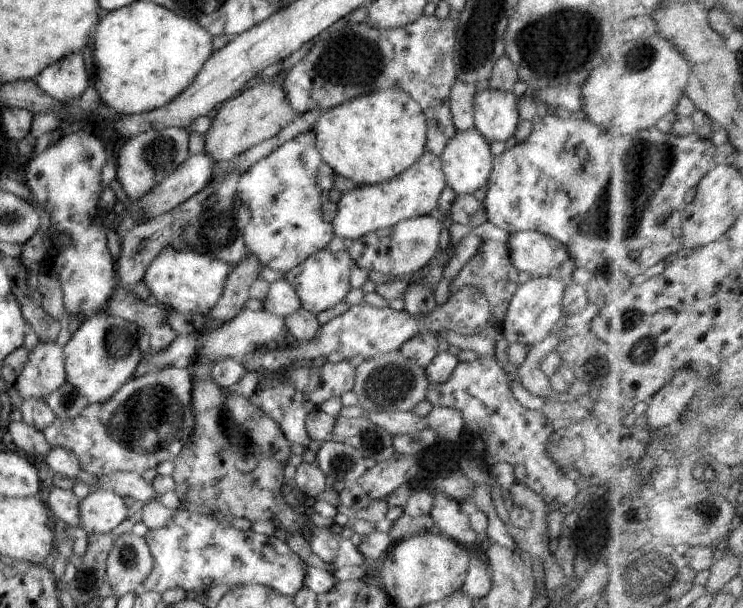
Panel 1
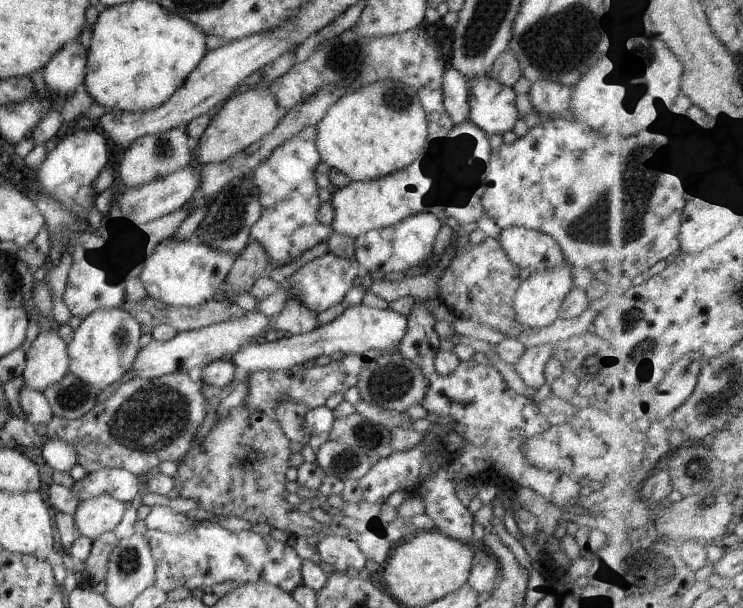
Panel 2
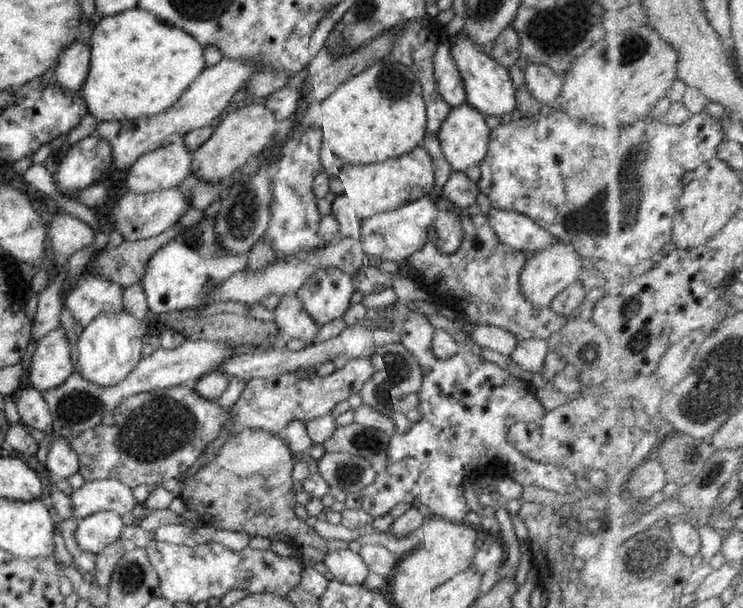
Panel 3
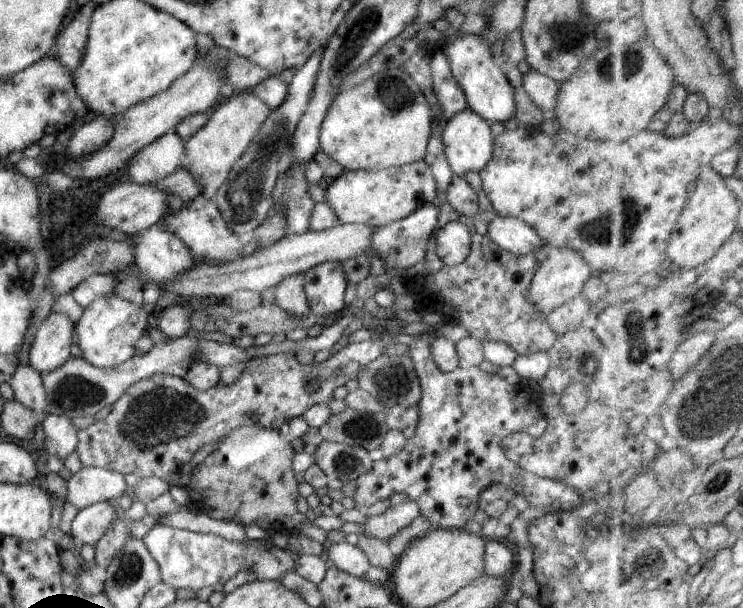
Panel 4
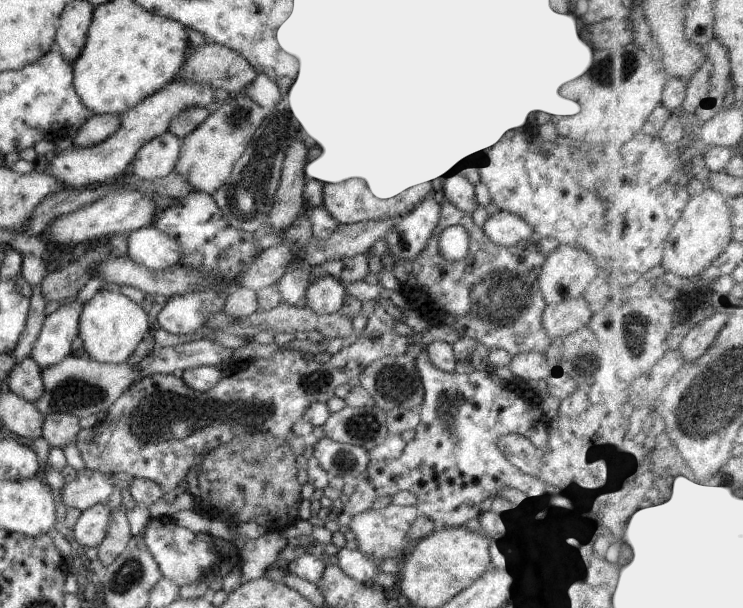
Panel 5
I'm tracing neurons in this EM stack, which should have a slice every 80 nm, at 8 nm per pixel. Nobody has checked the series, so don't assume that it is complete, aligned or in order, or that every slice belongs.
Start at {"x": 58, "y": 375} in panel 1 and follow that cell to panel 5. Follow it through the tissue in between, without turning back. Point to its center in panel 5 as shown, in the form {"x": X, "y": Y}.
{"x": 60, "y": 327}

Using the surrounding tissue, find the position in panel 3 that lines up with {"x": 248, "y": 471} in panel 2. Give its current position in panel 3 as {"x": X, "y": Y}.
{"x": 250, "y": 483}

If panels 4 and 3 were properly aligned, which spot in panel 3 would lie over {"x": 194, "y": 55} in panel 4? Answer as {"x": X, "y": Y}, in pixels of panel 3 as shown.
{"x": 196, "y": 67}

